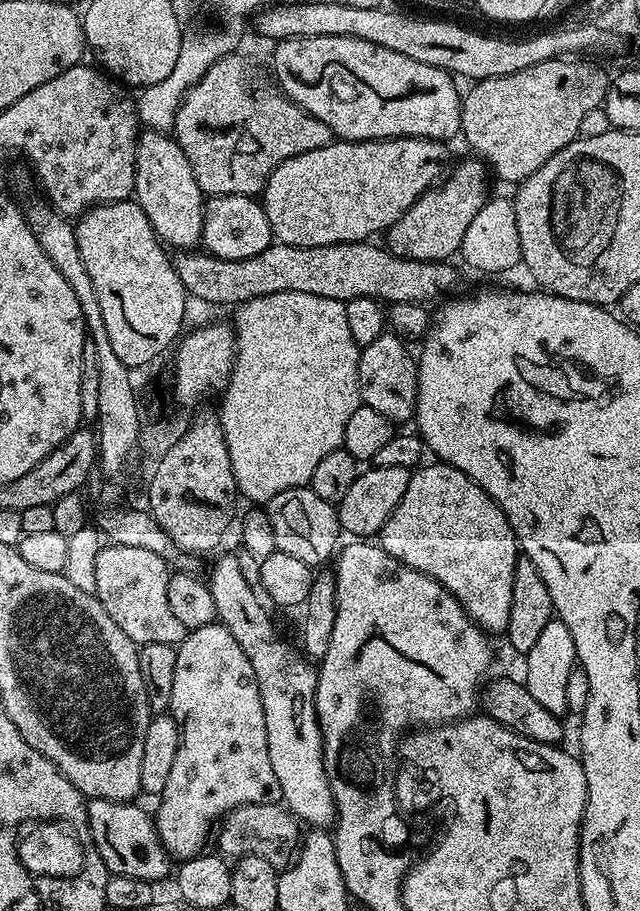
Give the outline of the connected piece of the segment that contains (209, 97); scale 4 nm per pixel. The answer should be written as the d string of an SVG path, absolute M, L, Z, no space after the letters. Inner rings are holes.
M240 54L224 56L214 62L202 75L201 80L189 88L177 108L174 139L182 146L194 170L194 178L204 191L205 197L259 197L267 185L271 172L280 163L298 154L306 154L310 150L318 150L333 143L333 132L321 120L314 118L309 112L303 112L293 100L288 99L271 83L260 84L256 89L252 89L255 84L256 76Z

